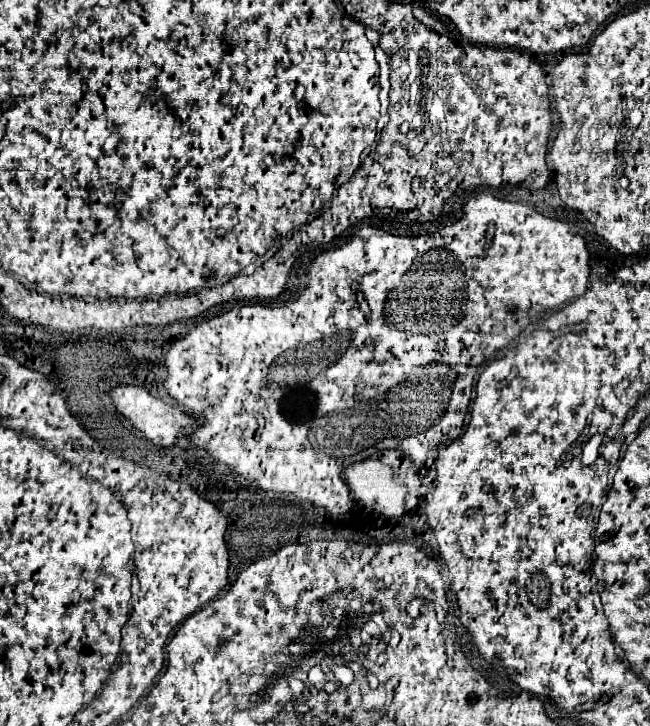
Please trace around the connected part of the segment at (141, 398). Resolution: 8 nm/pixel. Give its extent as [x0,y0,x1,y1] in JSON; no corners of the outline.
[111,386,193,446]

